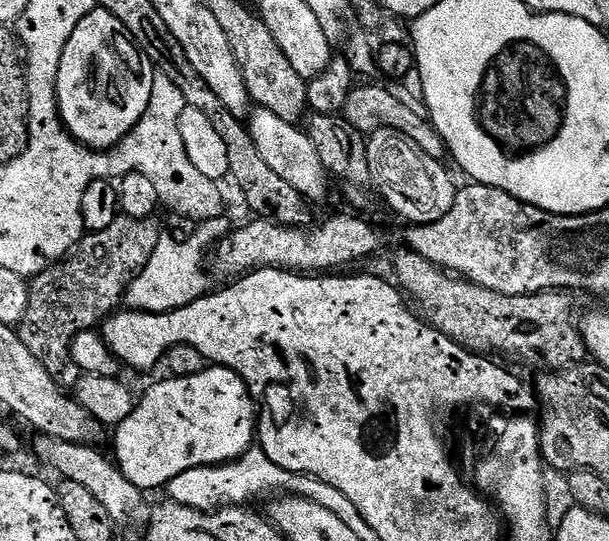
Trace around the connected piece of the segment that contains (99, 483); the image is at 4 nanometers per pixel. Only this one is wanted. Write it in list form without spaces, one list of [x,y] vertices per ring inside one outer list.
[[[38,435],[37,441],[33,444],[33,452],[50,468],[53,472],[58,472],[58,477],[79,482],[79,486],[84,486],[86,490],[91,490],[99,502],[107,509],[107,514],[111,514],[114,522],[129,520],[141,508],[142,489],[136,488],[112,459],[109,460],[101,453],[98,447],[87,444],[75,444],[73,442],[63,442],[59,438]]]

